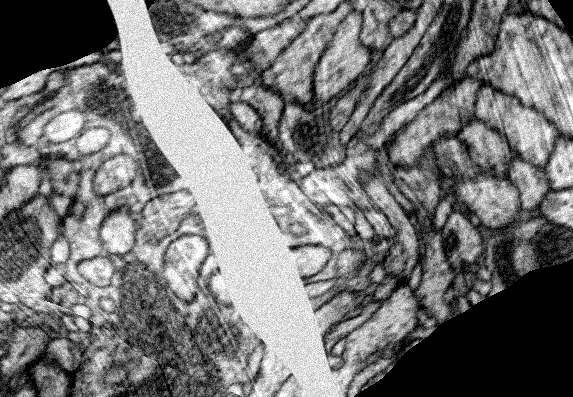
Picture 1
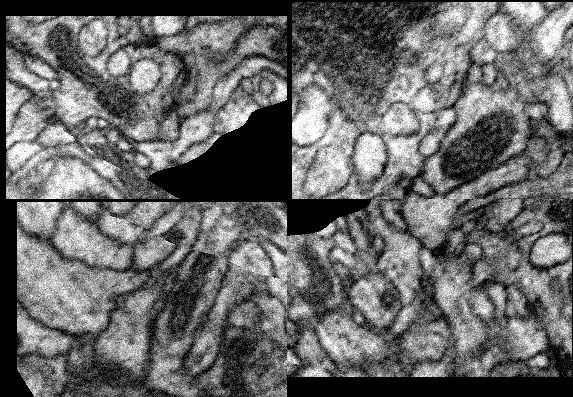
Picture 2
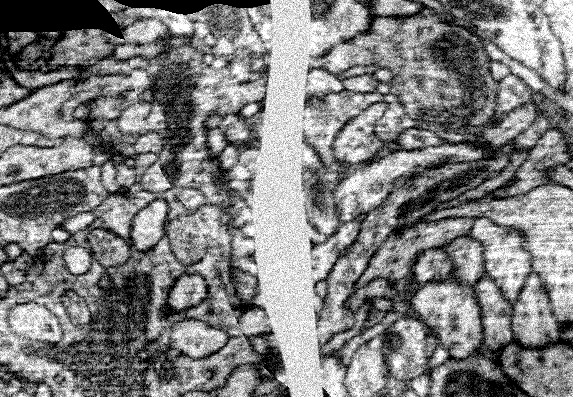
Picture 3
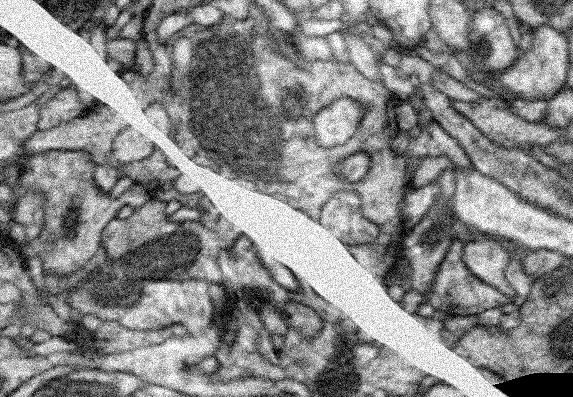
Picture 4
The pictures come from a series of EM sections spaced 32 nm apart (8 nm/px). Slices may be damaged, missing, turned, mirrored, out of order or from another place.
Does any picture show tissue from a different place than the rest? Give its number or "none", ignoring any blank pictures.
none

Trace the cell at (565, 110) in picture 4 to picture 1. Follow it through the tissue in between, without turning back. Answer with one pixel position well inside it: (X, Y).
(494, 157)

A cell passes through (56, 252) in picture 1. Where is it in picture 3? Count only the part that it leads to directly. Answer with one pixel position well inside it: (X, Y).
(83, 220)

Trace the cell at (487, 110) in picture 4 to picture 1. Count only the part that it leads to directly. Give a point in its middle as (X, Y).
(451, 110)

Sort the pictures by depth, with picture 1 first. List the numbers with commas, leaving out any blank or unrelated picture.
1, 2, 3, 4

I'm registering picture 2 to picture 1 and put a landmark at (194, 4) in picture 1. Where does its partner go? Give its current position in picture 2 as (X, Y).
(116, 189)

